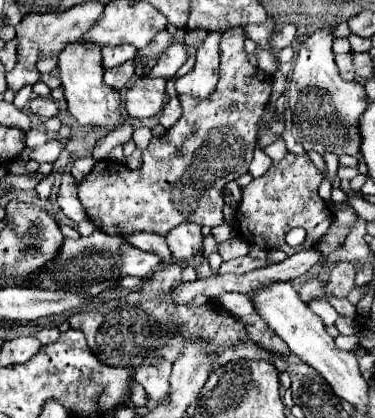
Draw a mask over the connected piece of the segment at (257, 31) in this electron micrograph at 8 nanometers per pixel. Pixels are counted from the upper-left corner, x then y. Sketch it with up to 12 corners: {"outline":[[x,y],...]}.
{"outline":[[274,20],[264,24],[248,24],[248,38],[256,44],[270,48],[268,40],[274,30]]}

